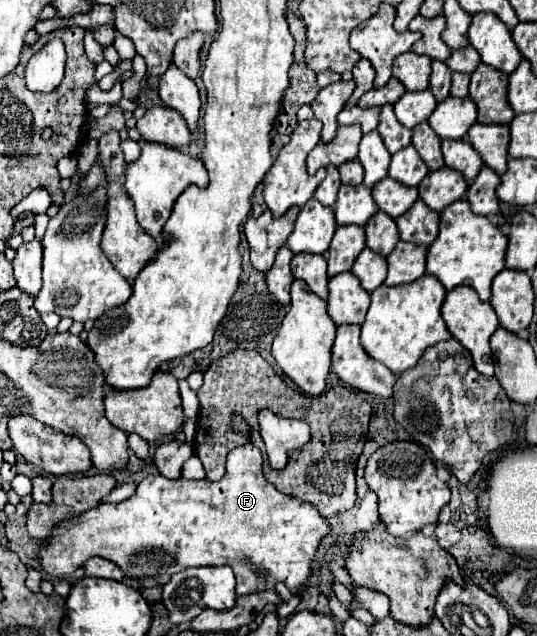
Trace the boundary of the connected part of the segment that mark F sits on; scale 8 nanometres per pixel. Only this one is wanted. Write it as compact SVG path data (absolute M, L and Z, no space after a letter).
M245 443L227 455L227 471L219 481L189 481L167 479L163 475L147 475L133 497L123 503L103 503L87 515L79 515L75 523L67 523L51 543L45 543L39 551L43 569L49 575L61 577L73 573L91 557L103 557L117 563L123 573L137 579L143 587L155 587L167 583L173 573L187 567L201 565L229 565L239 579L239 595L259 593L273 589L277 581L283 581L293 593L309 577L309 565L323 535L329 533L329 523L319 511L305 501L281 493L263 475L263 457L253 443Z

